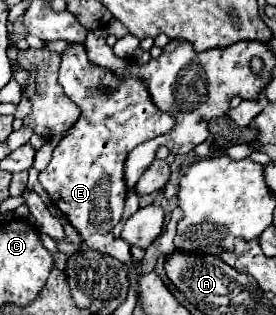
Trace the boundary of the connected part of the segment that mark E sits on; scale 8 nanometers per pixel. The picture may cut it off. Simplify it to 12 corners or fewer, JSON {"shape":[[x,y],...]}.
{"shape":[[82,43],[58,83],[82,115],[40,183],[88,247],[114,243],[124,161],[176,119],[140,77],[90,63]]}

